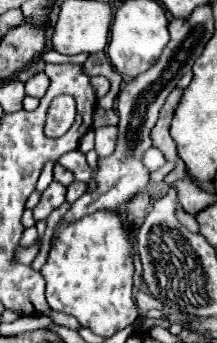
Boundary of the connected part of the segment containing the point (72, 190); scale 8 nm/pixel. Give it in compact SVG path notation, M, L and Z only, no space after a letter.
M72 182L70 186L68 186L68 194L66 194L66 200L70 202L70 204L74 204L84 192L88 190L88 184L82 184L82 182Z

